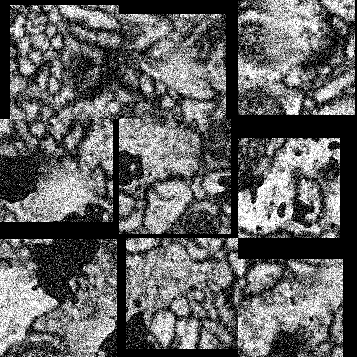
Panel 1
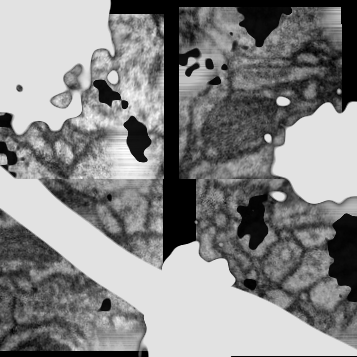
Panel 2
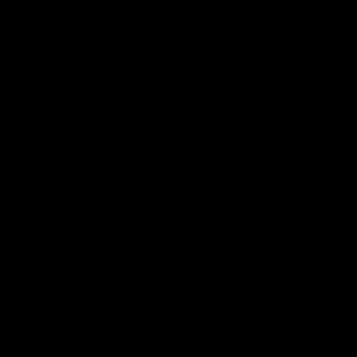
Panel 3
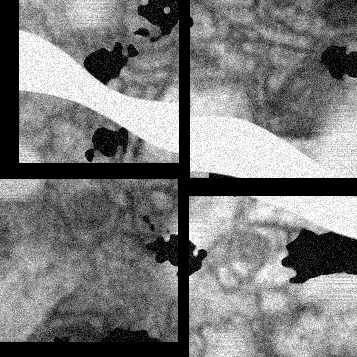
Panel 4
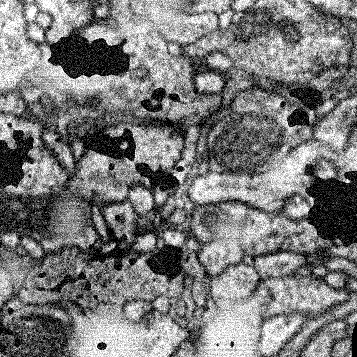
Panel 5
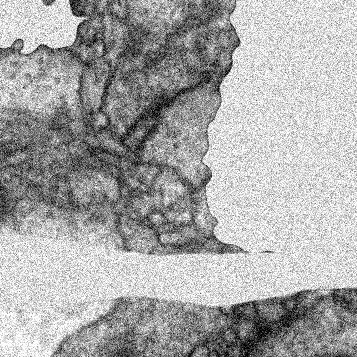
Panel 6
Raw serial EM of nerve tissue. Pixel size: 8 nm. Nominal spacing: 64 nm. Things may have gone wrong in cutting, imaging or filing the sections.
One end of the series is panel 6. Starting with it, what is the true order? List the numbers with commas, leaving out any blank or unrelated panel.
6, 1, 4, 5, 2

